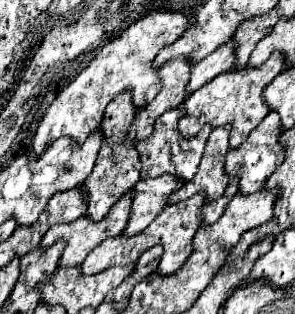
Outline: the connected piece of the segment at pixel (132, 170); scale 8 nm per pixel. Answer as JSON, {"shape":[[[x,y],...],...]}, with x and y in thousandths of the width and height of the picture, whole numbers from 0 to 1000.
{"shape":[[[403,299],[403,312],[390,312],[363,338],[356,369],[336,395],[336,420],[349,427],[349,459],[329,490],[329,516],[308,561],[275,586],[295,643],[288,694],[315,707],[336,707],[363,682],[369,656],[390,650],[431,605],[444,605],[458,580],[471,580],[471,490],[458,490],[458,465],[417,465],[417,427],[431,420],[431,401],[444,395],[458,357],[464,357],[458,338],[444,338],[444,299]]]}

